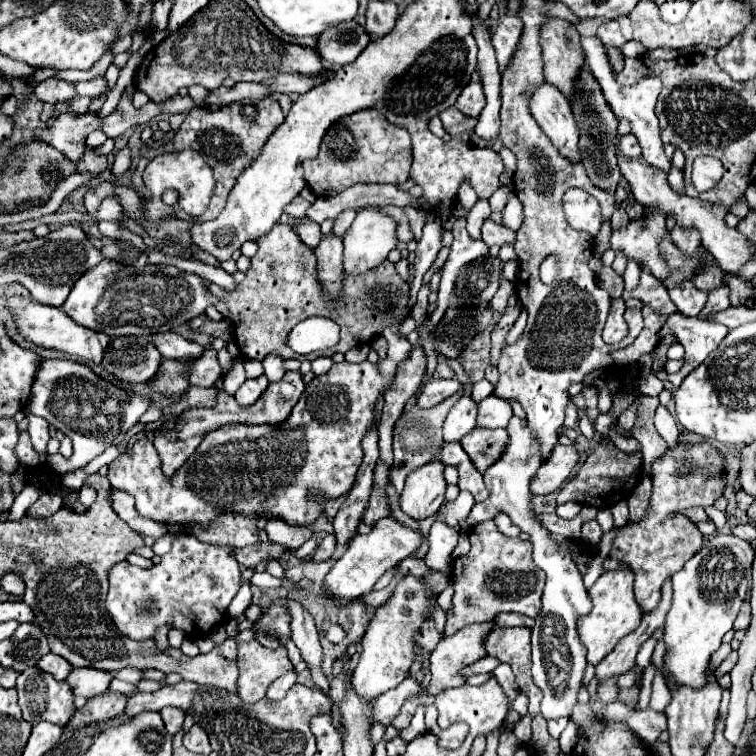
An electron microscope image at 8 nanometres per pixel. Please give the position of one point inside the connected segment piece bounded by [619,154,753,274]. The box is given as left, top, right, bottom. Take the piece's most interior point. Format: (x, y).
(650, 187)

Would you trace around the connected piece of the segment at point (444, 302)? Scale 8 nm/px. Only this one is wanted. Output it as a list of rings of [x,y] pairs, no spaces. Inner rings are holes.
[[[457,218],[453,224],[453,246],[449,250],[449,258],[441,270],[443,278],[440,280],[438,298],[436,302],[436,309],[430,315],[429,332],[433,336],[433,332],[441,319],[443,318],[446,310],[448,309],[451,301],[451,290],[457,278],[457,272],[463,264],[487,256],[489,248],[483,240],[471,240],[467,230],[465,230],[465,218]]]

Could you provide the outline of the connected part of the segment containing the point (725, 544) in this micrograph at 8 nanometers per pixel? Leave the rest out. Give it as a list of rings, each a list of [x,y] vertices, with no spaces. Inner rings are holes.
[[[717,534],[673,574],[673,604],[663,626],[665,656],[661,676],[673,678],[677,686],[703,688],[711,670],[711,656],[719,650],[723,636],[733,628],[751,580],[753,548],[733,534]]]

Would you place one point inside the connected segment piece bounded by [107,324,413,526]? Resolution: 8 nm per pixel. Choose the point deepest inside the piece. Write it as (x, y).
(237, 468)

